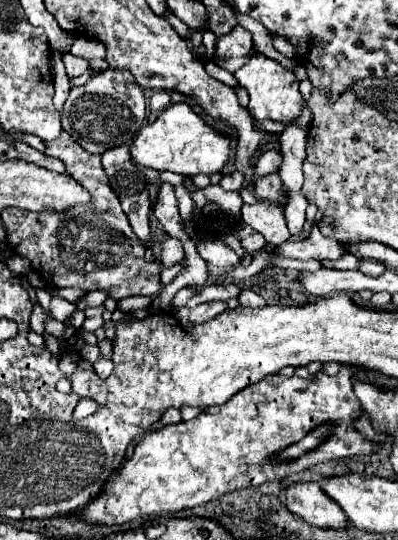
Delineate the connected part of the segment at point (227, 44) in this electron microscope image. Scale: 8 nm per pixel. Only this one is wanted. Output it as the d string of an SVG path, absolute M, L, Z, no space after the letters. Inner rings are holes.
M239 24L229 34L217 38L215 52L221 56L247 56L251 50L253 50L251 32Z

